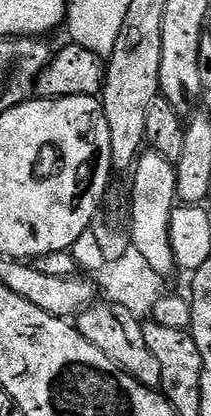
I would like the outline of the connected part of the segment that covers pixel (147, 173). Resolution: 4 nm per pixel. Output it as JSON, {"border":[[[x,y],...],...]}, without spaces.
{"border":[[[152,150],[142,151],[132,169],[133,193],[129,196],[128,239],[131,248],[146,260],[150,272],[167,274],[174,271],[173,243],[169,238],[169,218],[177,199],[177,170],[175,164]]]}

